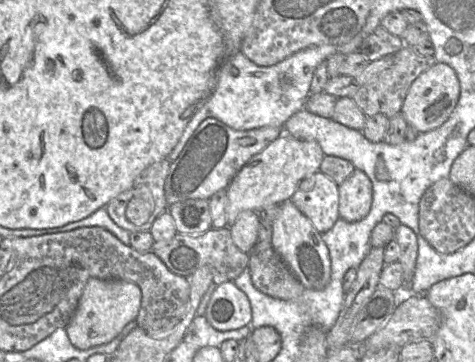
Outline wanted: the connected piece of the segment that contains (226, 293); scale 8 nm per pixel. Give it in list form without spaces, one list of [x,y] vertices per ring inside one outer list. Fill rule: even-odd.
[[[233,281],[216,286],[204,316],[218,331],[230,331],[251,325],[251,305],[247,295]]]

